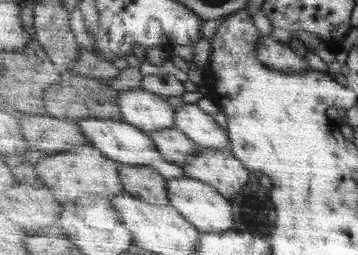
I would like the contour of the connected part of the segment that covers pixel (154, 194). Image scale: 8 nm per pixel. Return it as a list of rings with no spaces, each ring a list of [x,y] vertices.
[[[150,165],[122,167],[121,180],[127,192],[155,205],[169,205],[169,178]]]

